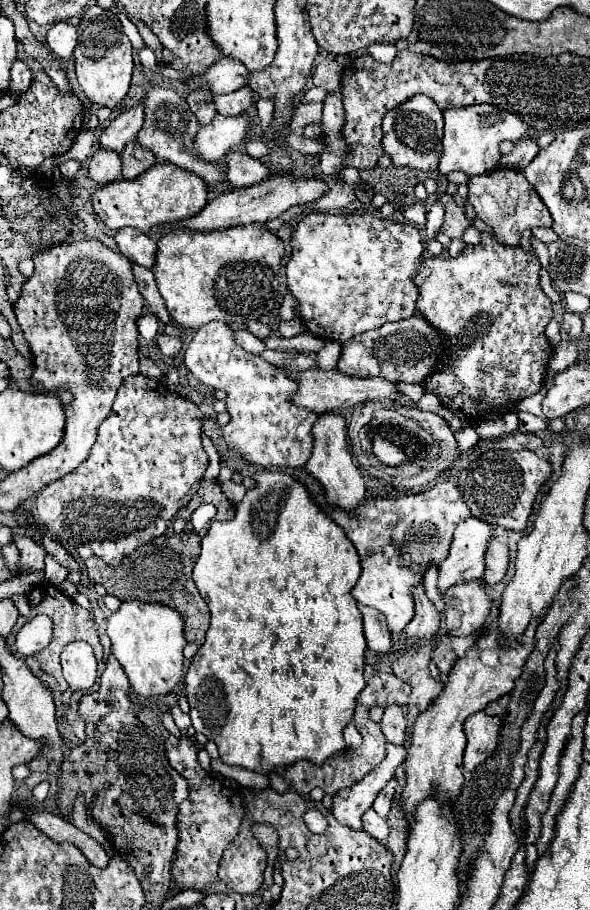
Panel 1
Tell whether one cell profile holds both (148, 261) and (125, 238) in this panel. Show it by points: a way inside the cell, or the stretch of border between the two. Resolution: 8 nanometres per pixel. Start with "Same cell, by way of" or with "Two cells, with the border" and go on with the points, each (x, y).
Same cell, by way of (135, 252)

